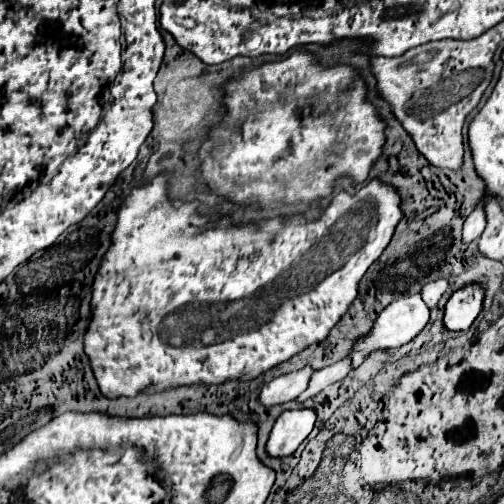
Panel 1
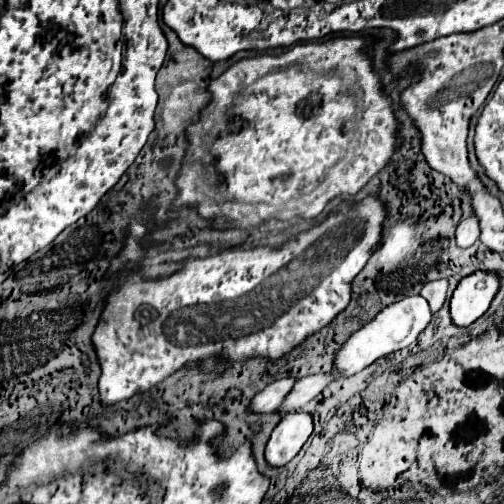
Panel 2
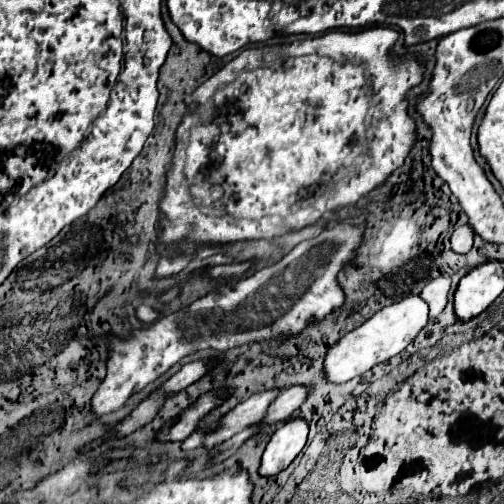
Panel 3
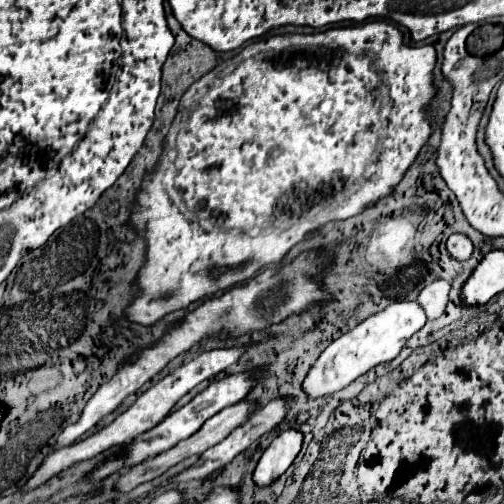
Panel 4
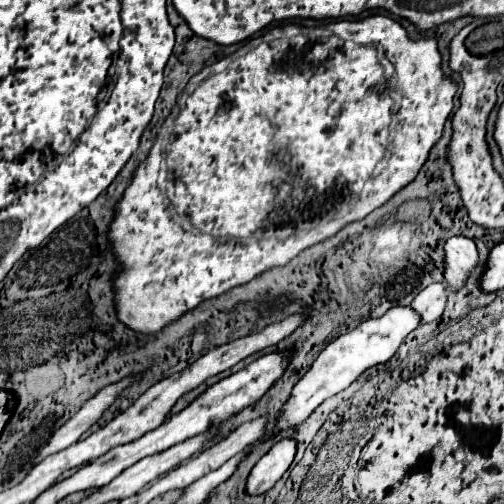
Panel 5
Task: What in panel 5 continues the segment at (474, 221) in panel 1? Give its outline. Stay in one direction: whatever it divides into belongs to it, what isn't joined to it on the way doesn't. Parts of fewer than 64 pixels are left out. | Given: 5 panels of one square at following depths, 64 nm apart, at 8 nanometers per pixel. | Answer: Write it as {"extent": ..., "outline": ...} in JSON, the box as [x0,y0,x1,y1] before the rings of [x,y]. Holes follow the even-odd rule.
{"extent":[444,236,480,292],"outline":[[[454,236],[444,246],[444,288],[446,292],[458,292],[466,286],[470,274],[480,266],[478,248],[474,240],[466,236]]]}

